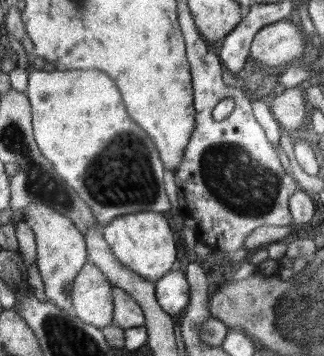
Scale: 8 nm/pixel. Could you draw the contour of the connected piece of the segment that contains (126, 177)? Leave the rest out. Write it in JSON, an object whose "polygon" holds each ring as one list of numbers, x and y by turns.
{"polygon":[[27,69,28,72,28,90,25,92,31,104,31,121,33,124,33,135,40,153,52,164,54,171,72,188,76,194,83,200,85,204,92,210,96,221,100,228,108,225,112,220,126,214,135,214,145,211,156,213,164,213,171,209,168,201,164,184,164,171,162,162,160,161,157,148,154,147,152,139,146,136,144,130,140,130,140,126,136,122,130,120,130,116,124,110,124,102,120,98,120,92,116,88,116,84,100,70,70,70,70,72,60,72,60,70,52,70,52,72,42,72,42,70]]}

